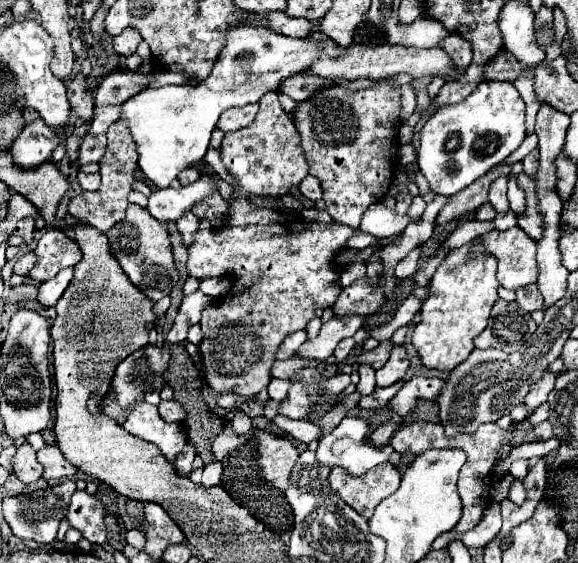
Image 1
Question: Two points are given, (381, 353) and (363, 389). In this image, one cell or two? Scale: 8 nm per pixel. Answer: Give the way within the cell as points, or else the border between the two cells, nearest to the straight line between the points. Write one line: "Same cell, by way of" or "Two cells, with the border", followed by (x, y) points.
Two cells, with the border (358, 365), (370, 364), (372, 365), (372, 367), (374, 367), (375, 370)

